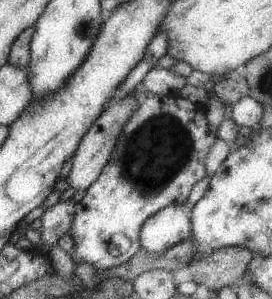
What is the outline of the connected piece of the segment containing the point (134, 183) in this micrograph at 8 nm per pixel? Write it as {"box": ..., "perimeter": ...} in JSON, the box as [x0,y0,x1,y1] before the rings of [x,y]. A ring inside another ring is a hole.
{"box":[68,88,218,271],"perimeter":[[[141,88],[134,90],[135,101],[137,102],[137,108],[134,114],[125,122],[122,127],[122,132],[120,133],[119,140],[109,156],[109,161],[103,166],[100,176],[87,188],[86,194],[82,200],[77,202],[75,206],[75,215],[73,221],[71,222],[71,227],[68,234],[72,235],[75,240],[74,247],[70,253],[71,257],[76,263],[90,263],[96,270],[103,271],[104,269],[109,269],[123,262],[129,261],[134,258],[141,248],[140,231],[142,225],[161,208],[168,206],[169,204],[182,204],[186,203],[187,198],[192,190],[192,187],[200,179],[207,176],[206,166],[204,165],[204,160],[210,152],[210,147],[215,143],[218,137],[216,131],[210,132],[208,130],[208,121],[206,121],[205,106],[199,103],[192,103],[190,99],[185,99],[179,94],[165,94],[164,96],[144,91]]]}

